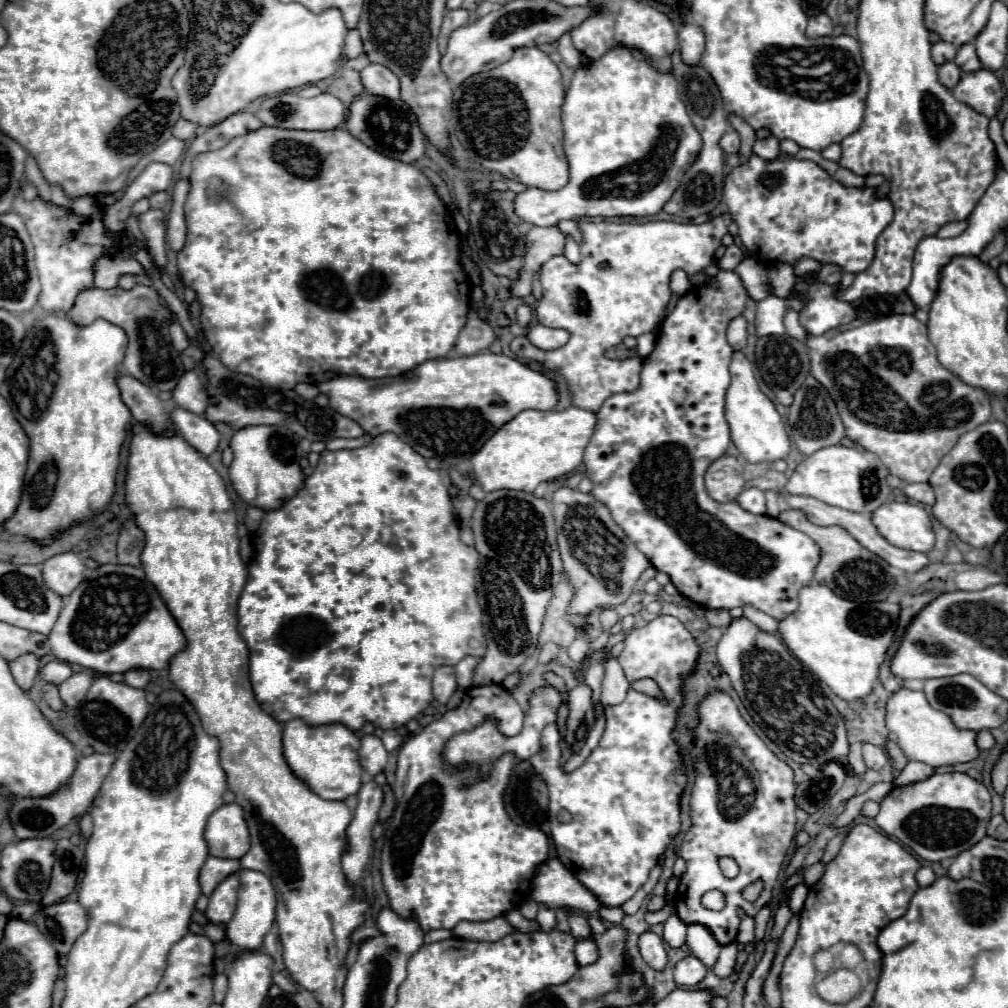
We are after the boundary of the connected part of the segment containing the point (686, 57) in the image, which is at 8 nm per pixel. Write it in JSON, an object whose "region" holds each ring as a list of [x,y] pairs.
{"region":[[[682,25],[678,29],[678,41],[680,41],[680,55],[686,65],[698,65],[704,53],[704,35],[700,33],[700,27],[696,25]]]}

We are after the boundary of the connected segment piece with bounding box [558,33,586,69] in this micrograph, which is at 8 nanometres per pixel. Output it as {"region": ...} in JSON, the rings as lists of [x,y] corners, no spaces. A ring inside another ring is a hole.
{"region":[[[564,33],[564,35],[558,39],[558,53],[562,55],[564,63],[570,65],[570,67],[576,67],[576,69],[578,69],[580,65],[586,63],[584,55],[582,55],[574,45],[572,45],[572,39],[570,39],[568,33]]]}

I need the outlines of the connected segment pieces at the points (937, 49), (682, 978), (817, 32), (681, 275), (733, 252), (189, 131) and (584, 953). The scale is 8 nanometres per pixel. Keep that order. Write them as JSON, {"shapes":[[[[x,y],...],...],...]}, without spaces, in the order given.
{"shapes":[[[[936,41],[932,45],[932,59],[934,59],[934,63],[942,65],[946,61],[952,61],[954,55],[956,55],[956,49],[958,47],[952,45],[952,43],[948,43],[948,41]]],[[[688,955],[684,957],[678,965],[676,965],[676,971],[674,971],[674,979],[678,985],[686,985],[686,987],[694,987],[698,985],[706,975],[706,965],[694,957],[694,955]]],[[[820,13],[808,19],[808,29],[806,29],[808,37],[826,37],[826,35],[832,35],[832,31],[834,31],[832,19],[826,13]]],[[[676,269],[670,277],[670,289],[678,295],[684,295],[688,289],[690,289],[690,283],[688,283],[688,275],[682,271],[682,269]]],[[[733,244],[726,248],[724,255],[717,263],[720,269],[734,269],[742,259],[744,259],[744,255],[741,248]]],[[[180,119],[180,121],[172,127],[172,135],[174,135],[176,139],[180,139],[180,141],[190,141],[190,139],[194,137],[194,133],[196,133],[196,125],[192,125],[190,121],[184,121],[184,119]]],[[[582,939],[576,943],[576,961],[580,967],[586,967],[598,961],[598,947],[592,939]]]]}

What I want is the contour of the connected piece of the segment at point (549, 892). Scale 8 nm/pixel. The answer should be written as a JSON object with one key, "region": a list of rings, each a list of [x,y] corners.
{"region":[[[556,857],[538,867],[532,881],[532,899],[546,903],[552,909],[568,907],[590,913],[600,907],[598,899]]]}

